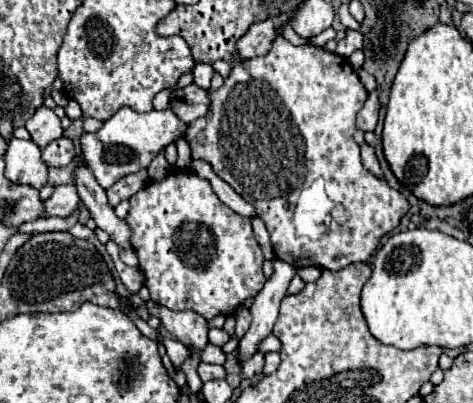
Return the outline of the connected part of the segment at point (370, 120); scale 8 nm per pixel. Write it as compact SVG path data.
M377 91L369 93L363 109L357 113L357 127L361 131L375 131L377 125L377 117L379 117L379 99L377 99Z

